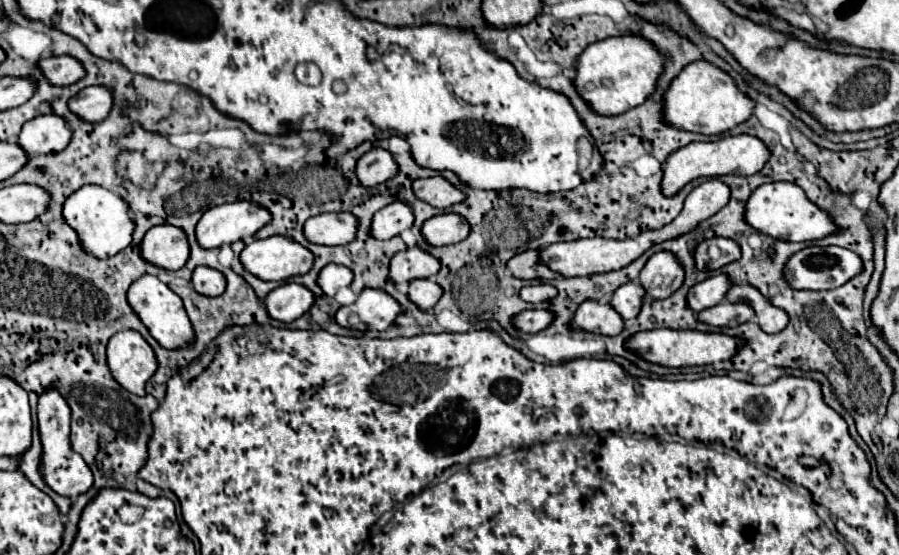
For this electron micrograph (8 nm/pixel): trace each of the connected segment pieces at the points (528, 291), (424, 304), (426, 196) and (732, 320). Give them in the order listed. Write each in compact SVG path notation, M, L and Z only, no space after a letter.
M535 283L535 285L525 285L519 295L529 303L541 303L553 299L557 295L557 289L551 283Z
M413 279L409 283L409 299L419 305L419 309L431 309L443 295L443 289L433 279Z
M435 175L435 177L427 177L427 179L415 179L413 181L413 191L415 195L439 209L447 209L455 203L461 203L463 199L467 199L467 193L453 187L445 177Z
M717 303L715 307L709 307L707 311L697 313L699 321L715 327L737 327L745 321L751 321L755 317L755 311L747 307L747 303Z

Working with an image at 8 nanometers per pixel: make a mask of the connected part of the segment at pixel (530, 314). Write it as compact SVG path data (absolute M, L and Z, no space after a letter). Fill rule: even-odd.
M533 309L533 311L521 311L513 323L525 331L525 333L539 333L543 329L547 329L553 323L555 315L551 315L551 311L547 309Z

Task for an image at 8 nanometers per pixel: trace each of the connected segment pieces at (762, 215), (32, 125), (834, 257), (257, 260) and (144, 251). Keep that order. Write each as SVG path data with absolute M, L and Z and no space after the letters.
M787 181L765 183L757 187L747 201L745 221L757 231L781 241L815 241L841 231L841 227L825 209L819 209L815 203L811 203L799 185Z
M41 115L23 125L19 135L19 145L27 155L37 153L57 153L71 141L71 127L61 115Z
M809 247L795 253L785 265L785 279L795 289L835 289L851 281L855 275L863 271L863 261L849 249L843 247Z
M273 235L267 239L251 239L241 253L241 263L253 275L265 281L283 281L293 275L305 275L313 267L315 255L287 239L287 235Z
M159 225L147 231L141 243L141 255L149 263L163 267L167 271L177 271L185 267L189 259L187 233L175 225Z

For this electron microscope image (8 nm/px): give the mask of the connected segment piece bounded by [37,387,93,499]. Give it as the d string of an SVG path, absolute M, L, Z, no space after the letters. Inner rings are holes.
M47 387L43 395L39 397L37 407L39 417L39 433L43 443L43 459L41 459L41 473L45 483L59 495L75 499L83 493L87 493L93 487L93 475L87 463L71 449L69 445L69 421L71 421L71 407L67 407L67 401L59 393L57 387Z

